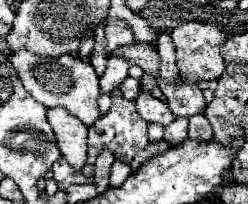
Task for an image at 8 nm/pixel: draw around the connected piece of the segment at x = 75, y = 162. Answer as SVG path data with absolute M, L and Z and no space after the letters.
M50 108L48 110L48 122L56 134L58 148L66 162L74 166L76 170L84 168L86 164L86 134L88 128L72 114L68 114L64 108Z

